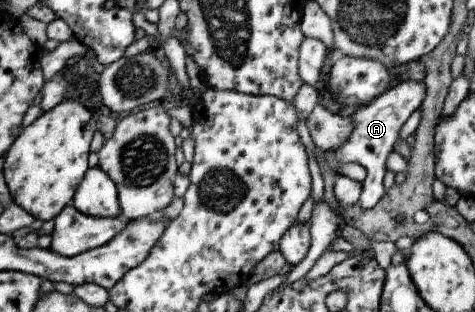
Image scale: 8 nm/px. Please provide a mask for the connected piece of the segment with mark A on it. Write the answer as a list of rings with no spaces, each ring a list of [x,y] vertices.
[[[402,81],[394,88],[385,91],[374,102],[365,105],[350,117],[353,131],[341,147],[325,152],[325,164],[331,172],[337,173],[339,166],[357,163],[365,167],[367,178],[363,181],[362,192],[358,201],[359,207],[371,209],[385,195],[384,176],[387,172],[386,163],[389,154],[394,150],[395,142],[400,135],[402,126],[411,117],[413,112],[422,106],[426,98],[424,82]]]

